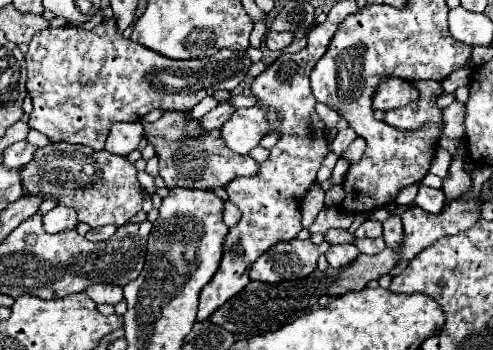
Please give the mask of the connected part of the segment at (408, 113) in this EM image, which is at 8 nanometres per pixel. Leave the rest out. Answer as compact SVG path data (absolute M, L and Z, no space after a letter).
M422 80L422 82L414 82L414 86L420 90L420 100L404 108L388 110L384 116L386 124L402 130L416 130L424 122L442 122L440 108L436 108L434 104L434 96L442 92L440 82Z

